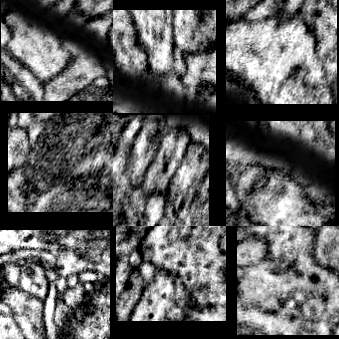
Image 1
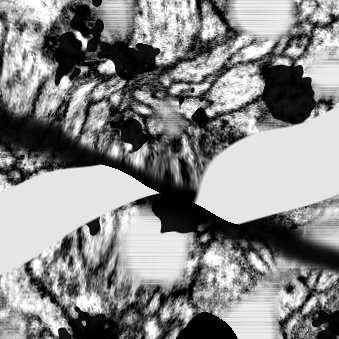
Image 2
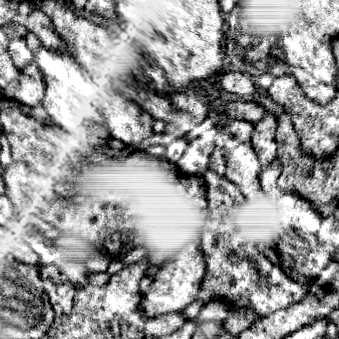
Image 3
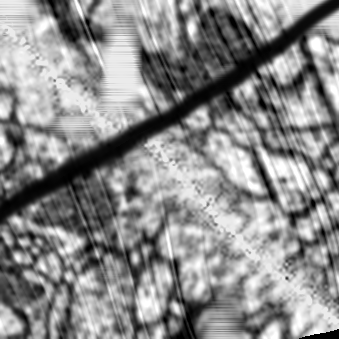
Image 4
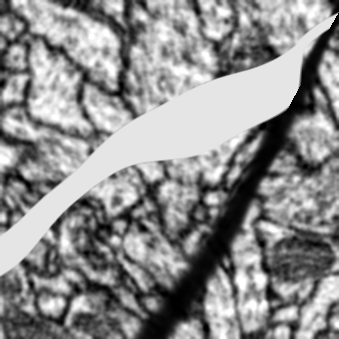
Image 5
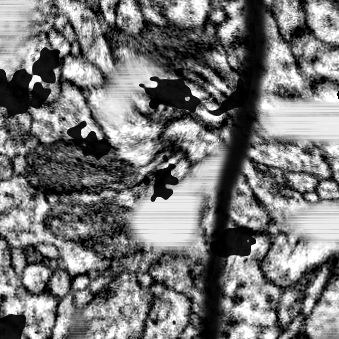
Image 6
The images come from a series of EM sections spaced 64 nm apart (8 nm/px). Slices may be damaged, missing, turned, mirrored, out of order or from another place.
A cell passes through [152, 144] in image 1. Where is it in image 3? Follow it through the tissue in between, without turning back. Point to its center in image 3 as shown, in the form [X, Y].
[175, 150]

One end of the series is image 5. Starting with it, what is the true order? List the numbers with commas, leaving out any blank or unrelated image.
5, 3, 2, 4, 6, 1

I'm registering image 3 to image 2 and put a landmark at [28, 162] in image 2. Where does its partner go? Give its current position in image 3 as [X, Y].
[308, 263]

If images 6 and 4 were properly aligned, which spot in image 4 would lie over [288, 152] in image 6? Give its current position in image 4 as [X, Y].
[299, 108]

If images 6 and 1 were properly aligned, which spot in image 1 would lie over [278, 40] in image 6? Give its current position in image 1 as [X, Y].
[318, 56]

